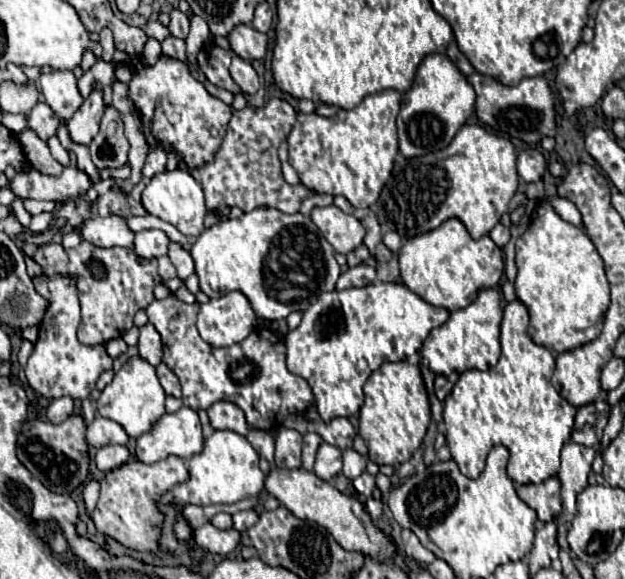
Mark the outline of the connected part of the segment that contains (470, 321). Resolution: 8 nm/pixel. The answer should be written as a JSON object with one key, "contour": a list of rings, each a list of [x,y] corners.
{"contour":[[[495,289],[479,291],[477,299],[465,309],[451,313],[449,321],[429,333],[423,341],[421,357],[425,365],[437,373],[449,377],[453,371],[463,373],[467,369],[487,371],[497,365],[501,347],[499,347],[499,325],[501,325],[501,295]]]}

